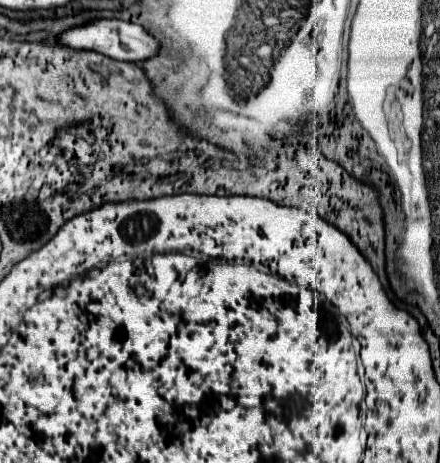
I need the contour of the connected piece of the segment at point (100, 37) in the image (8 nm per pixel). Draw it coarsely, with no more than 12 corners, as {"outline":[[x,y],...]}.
{"outline":[[101,19],[61,43],[111,59],[147,61],[159,41],[137,23]]}

